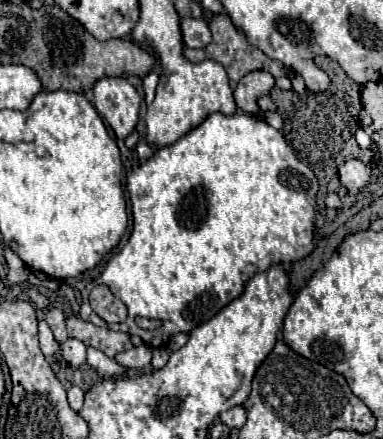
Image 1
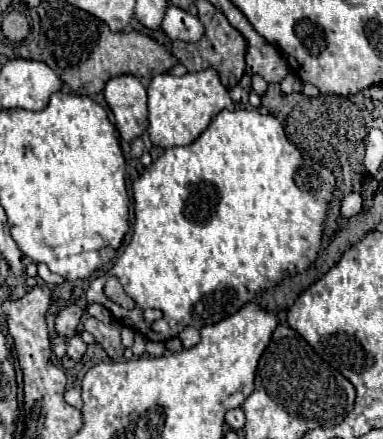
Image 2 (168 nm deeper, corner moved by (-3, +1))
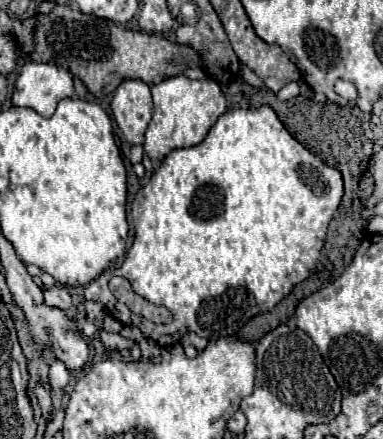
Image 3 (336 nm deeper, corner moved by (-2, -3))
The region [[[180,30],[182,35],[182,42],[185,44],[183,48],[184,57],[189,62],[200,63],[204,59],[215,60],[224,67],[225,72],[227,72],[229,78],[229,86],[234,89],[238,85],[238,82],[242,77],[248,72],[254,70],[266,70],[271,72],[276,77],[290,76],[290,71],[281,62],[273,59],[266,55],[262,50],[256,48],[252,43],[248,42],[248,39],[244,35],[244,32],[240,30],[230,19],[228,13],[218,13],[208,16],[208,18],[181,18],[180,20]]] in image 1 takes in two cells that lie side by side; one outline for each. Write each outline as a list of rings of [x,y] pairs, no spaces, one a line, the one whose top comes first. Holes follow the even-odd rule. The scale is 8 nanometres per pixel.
[[[218,13],[208,16],[209,28],[212,33],[212,42],[202,49],[183,48],[184,57],[189,62],[200,63],[204,59],[215,60],[224,67],[229,78],[229,86],[234,89],[238,82],[248,72],[254,70],[266,70],[276,77],[290,76],[290,71],[281,62],[266,55],[262,50],[256,48],[230,19],[228,13]]]
[[[181,18],[180,30],[185,47],[192,49],[206,48],[212,42],[212,33],[208,18]]]

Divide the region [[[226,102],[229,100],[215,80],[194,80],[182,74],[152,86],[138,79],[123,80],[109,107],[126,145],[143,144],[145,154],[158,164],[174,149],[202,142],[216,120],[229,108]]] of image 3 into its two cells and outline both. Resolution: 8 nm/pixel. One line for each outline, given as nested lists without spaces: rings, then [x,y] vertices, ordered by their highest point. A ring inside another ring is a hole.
[[[176,75],[151,86],[153,115],[146,128],[143,151],[158,164],[174,149],[198,145],[206,138],[216,120],[229,108],[220,85],[215,80],[194,80]]]
[[[138,79],[123,80],[109,107],[126,145],[144,144],[146,128],[153,115],[151,86]]]

